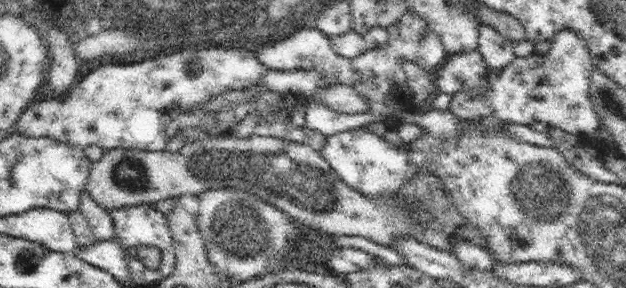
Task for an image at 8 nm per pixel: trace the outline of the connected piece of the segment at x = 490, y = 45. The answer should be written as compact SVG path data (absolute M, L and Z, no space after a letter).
M481 24L478 28L478 47L483 51L486 66L503 68L513 60L513 56L507 52L505 42L506 38L492 26Z

